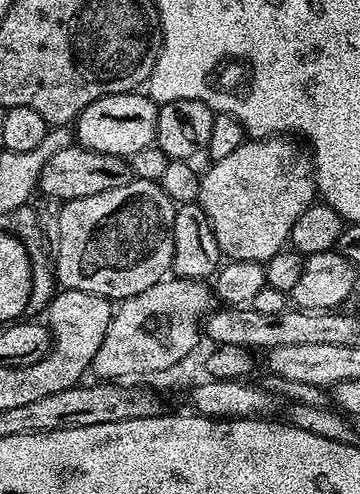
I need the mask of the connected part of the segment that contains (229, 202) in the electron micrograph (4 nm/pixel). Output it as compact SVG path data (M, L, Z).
M266 137L239 145L235 153L216 160L212 166L209 172L201 175L199 202L213 227L222 256L229 261L238 259L268 264L269 259L289 243L295 221L299 221L304 211L315 202L317 180L312 154L296 138Z

